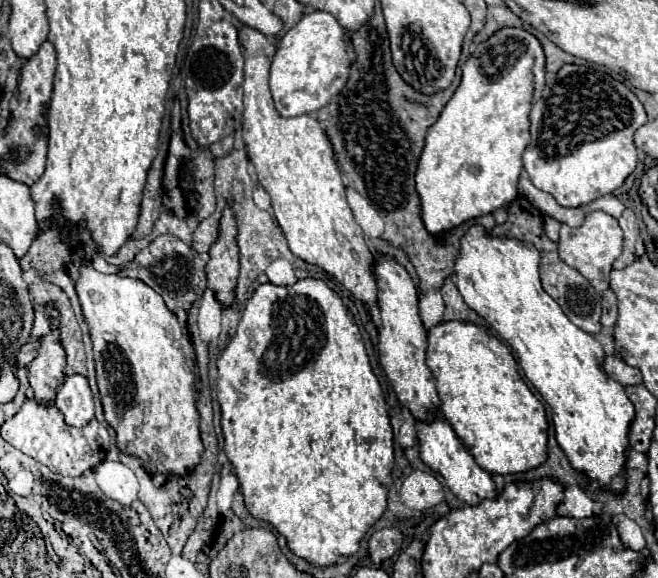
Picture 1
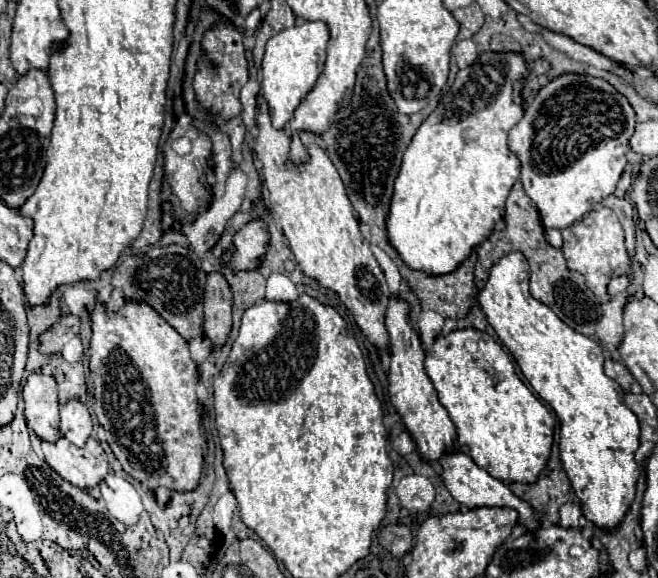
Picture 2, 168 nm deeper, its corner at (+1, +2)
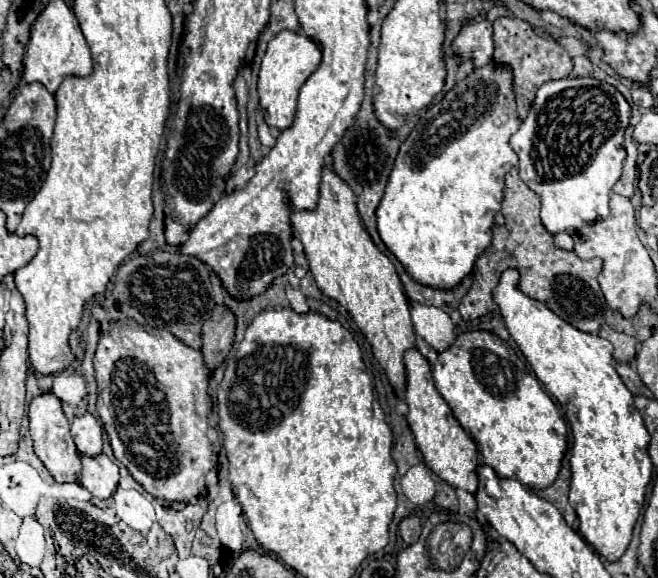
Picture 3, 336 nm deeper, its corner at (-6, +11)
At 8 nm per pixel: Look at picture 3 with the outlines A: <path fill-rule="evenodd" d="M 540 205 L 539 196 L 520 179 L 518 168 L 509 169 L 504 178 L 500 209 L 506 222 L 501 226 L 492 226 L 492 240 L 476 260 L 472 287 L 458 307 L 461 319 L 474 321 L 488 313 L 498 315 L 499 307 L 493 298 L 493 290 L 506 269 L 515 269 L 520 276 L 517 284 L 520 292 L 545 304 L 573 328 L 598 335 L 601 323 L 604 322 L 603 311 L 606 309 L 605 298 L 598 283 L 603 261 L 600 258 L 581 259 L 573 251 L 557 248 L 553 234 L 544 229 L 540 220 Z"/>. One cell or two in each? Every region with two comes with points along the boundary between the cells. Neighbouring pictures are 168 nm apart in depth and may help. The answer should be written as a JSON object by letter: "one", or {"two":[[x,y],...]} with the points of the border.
{"A":"one"}

